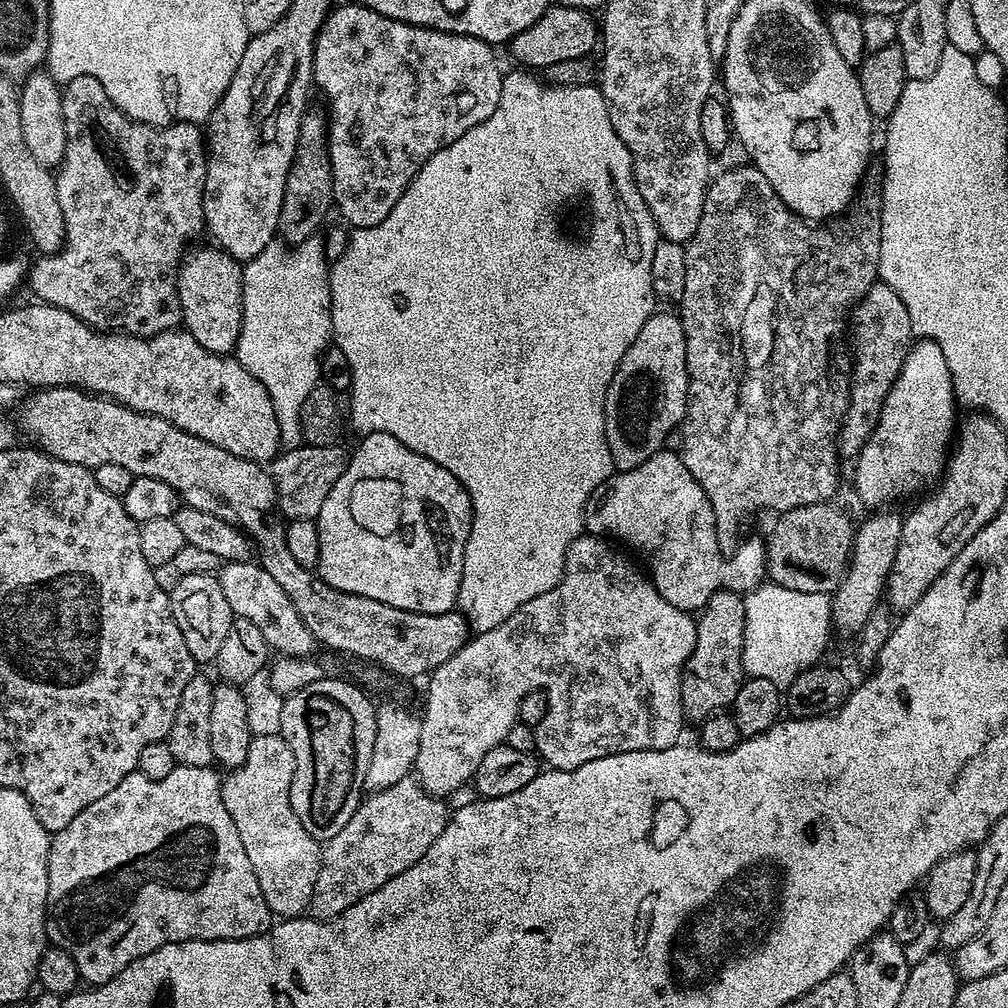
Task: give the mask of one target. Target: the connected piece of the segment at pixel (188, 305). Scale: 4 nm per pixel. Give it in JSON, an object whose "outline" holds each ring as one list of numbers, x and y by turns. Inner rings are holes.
{"outline":[[219,246,211,247,193,247,180,261,180,269,176,271,180,319,198,346,206,346,206,350,226,356,235,353,242,326,244,269,241,261,235,260,229,252]]}

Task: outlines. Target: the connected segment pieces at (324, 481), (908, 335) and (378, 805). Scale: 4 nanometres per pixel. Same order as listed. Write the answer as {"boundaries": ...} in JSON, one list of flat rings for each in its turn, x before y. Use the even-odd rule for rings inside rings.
{"boundaries":[[[304,444,281,451,270,461,270,475,276,487,276,508,288,520,315,520,326,502,326,494,334,490,334,482,342,478,346,452,336,444,314,446]],[[883,282,872,284,859,304,853,307,850,313,850,332,851,328,856,361,852,364,852,384,847,385,848,408,844,412,838,437,839,451,849,458,855,457,860,447,872,437,886,402,886,394,890,394,890,386,894,386,908,349,914,343,910,314,906,314,902,298,898,298,898,294,894,294,894,290,890,290,890,286]],[[412,778,368,794,353,810,352,817,340,824,338,834,323,845,310,905,311,919,323,922,338,918,354,902,374,894,378,886,390,882,402,870,410,870,448,825,450,808,444,804,447,803,441,797,432,796]]]}

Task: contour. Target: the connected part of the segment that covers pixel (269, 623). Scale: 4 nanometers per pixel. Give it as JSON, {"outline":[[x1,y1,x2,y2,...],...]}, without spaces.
{"outline":[[251,559,233,560,219,569,218,579,222,595,226,597,226,602,230,602,233,617,258,626,258,631,262,633,262,638,266,638,273,653,308,658,315,653,312,651,317,651,316,639,302,622,298,610,294,610,294,602,290,602,286,590,282,590,282,586,278,586,278,582,266,574,263,564]]}

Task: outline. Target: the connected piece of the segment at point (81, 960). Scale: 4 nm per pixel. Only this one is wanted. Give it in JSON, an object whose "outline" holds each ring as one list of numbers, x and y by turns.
{"outline":[[177,764,174,770,170,770,170,774,166,774,166,778,158,778,151,780,146,778,138,770,130,773,126,778,122,778,122,782,118,782,118,786,114,786,114,790,110,790,110,794,105,794,103,798,98,798,98,802,90,802,90,806,86,806,86,810,82,810,82,814,78,814,78,818,74,818,74,822,70,822,70,826,62,826,62,830,58,830,48,841,48,893,46,894,46,910,44,911,44,925,48,931,49,941,55,947,66,950,66,954,70,954,70,958,74,958,74,962,78,966,78,974,81,981,85,985,95,986,105,984,113,980,118,974,122,974,122,970,126,970,126,966,130,966,130,962,134,962,138,958,142,958,146,954,150,954,154,950,158,950,167,944,177,944,178,942,186,942,187,940,241,940,242,938,250,938,251,936,261,936,263,932,268,931,274,923,272,912,268,909,266,898,262,894,262,886,258,886,258,878,254,874,254,866,250,866,250,857,246,855,246,849,242,847,242,838,238,838,238,826,234,826,234,818,230,818,230,810,226,810,226,802,222,802,222,783,221,773,216,773,215,767,209,766,186,766,185,764]]}

